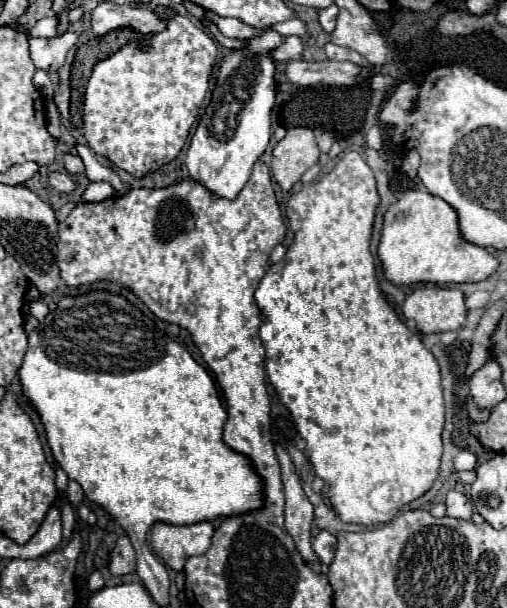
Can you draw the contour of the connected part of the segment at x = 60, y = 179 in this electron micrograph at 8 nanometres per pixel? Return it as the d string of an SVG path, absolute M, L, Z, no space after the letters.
M50 173L48 175L48 183L54 189L58 189L60 193L70 193L76 187L76 183L72 181L72 177L68 173Z

